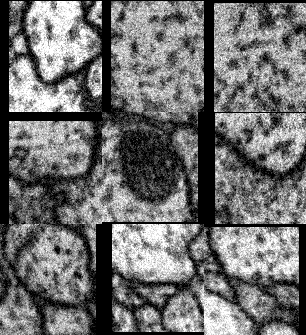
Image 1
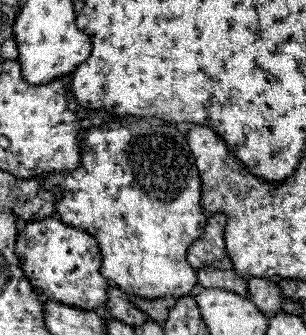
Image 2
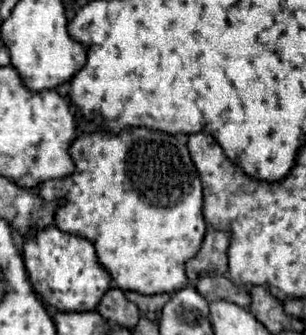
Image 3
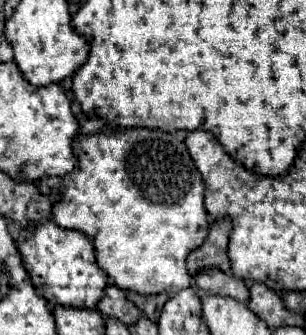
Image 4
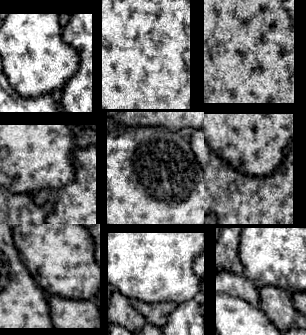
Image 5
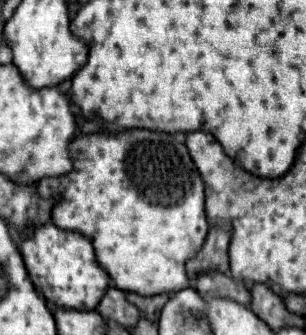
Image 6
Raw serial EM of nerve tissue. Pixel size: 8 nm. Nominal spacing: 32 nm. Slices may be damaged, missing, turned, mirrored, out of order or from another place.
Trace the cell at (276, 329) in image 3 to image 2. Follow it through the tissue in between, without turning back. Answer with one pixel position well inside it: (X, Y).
(265, 294)

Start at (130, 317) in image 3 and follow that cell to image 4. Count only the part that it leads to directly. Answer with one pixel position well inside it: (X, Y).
(115, 305)

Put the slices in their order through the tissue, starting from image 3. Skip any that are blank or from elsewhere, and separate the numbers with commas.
3, 6, 4, 5, 2, 1

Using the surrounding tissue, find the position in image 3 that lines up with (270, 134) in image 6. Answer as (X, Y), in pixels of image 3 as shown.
(270, 135)

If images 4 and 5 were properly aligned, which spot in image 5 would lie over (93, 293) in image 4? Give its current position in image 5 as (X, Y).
(91, 285)

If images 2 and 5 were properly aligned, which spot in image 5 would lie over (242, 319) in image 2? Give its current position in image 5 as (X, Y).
(251, 327)

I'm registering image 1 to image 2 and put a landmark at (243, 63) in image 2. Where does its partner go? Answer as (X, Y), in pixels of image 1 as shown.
(251, 58)

